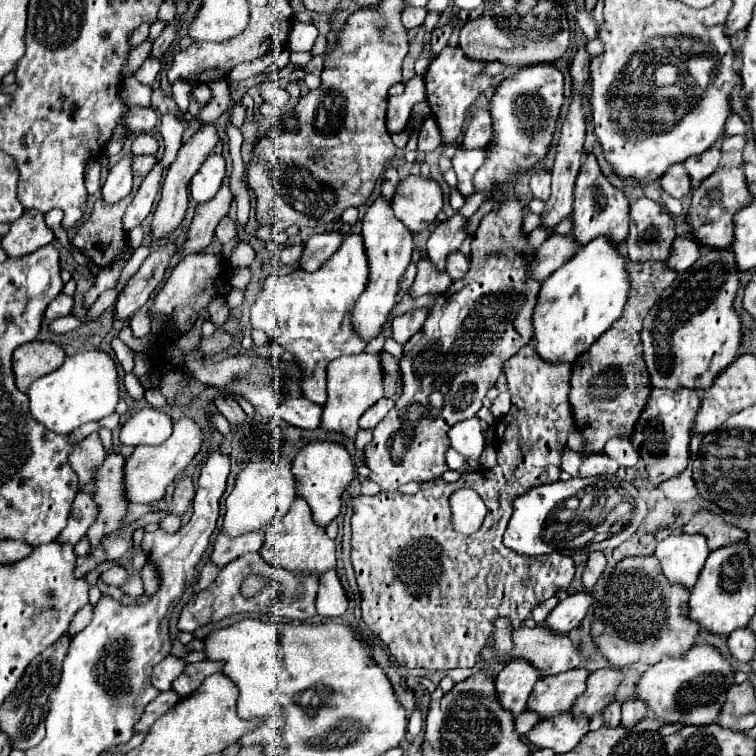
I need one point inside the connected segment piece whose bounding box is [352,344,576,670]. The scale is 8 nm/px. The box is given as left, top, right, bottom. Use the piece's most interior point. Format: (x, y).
(432, 594)

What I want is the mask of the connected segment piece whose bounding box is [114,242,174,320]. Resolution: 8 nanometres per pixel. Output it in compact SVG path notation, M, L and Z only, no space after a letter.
M168 242L168 244L160 246L158 250L154 250L144 260L144 264L140 266L140 270L128 280L128 284L120 292L120 296L118 296L118 300L114 304L114 310L116 310L114 318L126 320L136 310L140 310L142 306L146 306L146 302L150 300L152 292L160 286L172 254L174 254L174 248Z

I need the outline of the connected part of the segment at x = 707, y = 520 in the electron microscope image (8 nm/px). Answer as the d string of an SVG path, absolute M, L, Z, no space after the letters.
M702 510L698 514L692 516L692 520L684 526L686 534L702 534L708 540L708 548L720 548L720 546L728 546L728 544L736 544L740 540L746 540L746 532L736 528L736 526L728 526L720 516Z

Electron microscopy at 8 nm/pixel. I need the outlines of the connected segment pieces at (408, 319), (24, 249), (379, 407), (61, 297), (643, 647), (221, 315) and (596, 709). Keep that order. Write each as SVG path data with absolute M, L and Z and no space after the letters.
M412 310L402 316L396 316L392 322L392 338L398 344L406 344L410 340L410 336L414 336L422 328L426 314L428 314L426 310Z
M26 210L20 220L14 220L10 232L2 238L2 250L10 258L20 258L50 244L54 232L44 224L44 214L38 210Z
M380 398L372 408L368 408L360 418L360 428L374 428L394 406L392 398Z
M60 292L60 294L48 304L48 310L44 312L44 316L46 316L48 320L56 320L56 318L60 318L60 316L70 314L70 312L72 312L72 306L74 306L74 298Z
M628 556L610 572L604 590L594 590L592 640L612 666L656 664L664 656L684 656L700 626L686 616L690 592L670 584L660 570L656 556Z
M223 296L216 297L207 307L212 322L216 326L222 327L223 323L229 317L229 308L227 307L226 300Z
M604 668L596 670L588 676L586 680L586 692L576 698L576 704L572 704L572 714L574 716L588 716L592 718L594 714L600 714L616 694L618 684L622 682L622 672Z

